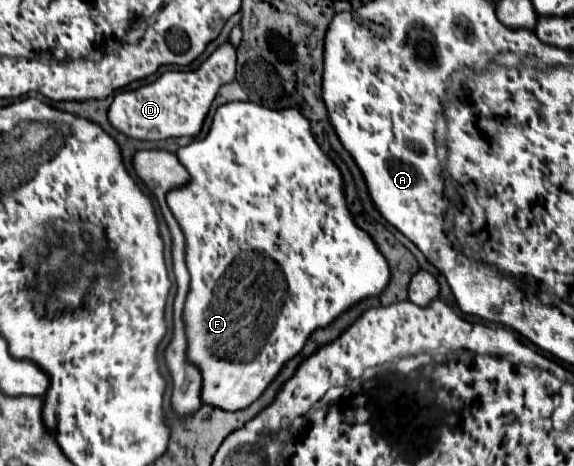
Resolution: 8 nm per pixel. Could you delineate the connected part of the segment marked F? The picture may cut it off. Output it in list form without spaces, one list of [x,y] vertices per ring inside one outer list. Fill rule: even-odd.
[[[241,100],[227,102],[217,108],[209,134],[203,140],[193,140],[191,144],[179,148],[175,154],[191,176],[185,186],[173,188],[167,192],[167,204],[185,234],[185,244],[187,244],[185,262],[187,262],[189,274],[191,274],[189,298],[185,300],[185,314],[183,314],[185,334],[189,334],[189,362],[197,362],[197,368],[201,370],[201,376],[203,376],[201,404],[213,406],[213,408],[219,408],[225,412],[245,410],[265,392],[265,388],[277,378],[281,368],[303,350],[305,342],[309,340],[309,336],[317,328],[331,326],[333,320],[337,320],[343,312],[351,310],[361,300],[381,296],[385,292],[385,286],[391,282],[391,270],[389,270],[385,256],[379,252],[375,240],[363,228],[357,226],[357,222],[347,206],[347,200],[345,200],[345,184],[343,184],[343,176],[341,176],[337,164],[315,142],[313,132],[311,132],[311,122],[297,108],[269,110],[269,108],[255,104],[255,102],[241,102]],[[225,160],[227,160],[227,164],[235,166],[233,168],[235,176],[227,178],[225,180],[227,184],[219,188],[217,168],[219,168],[219,164],[225,164]]]

